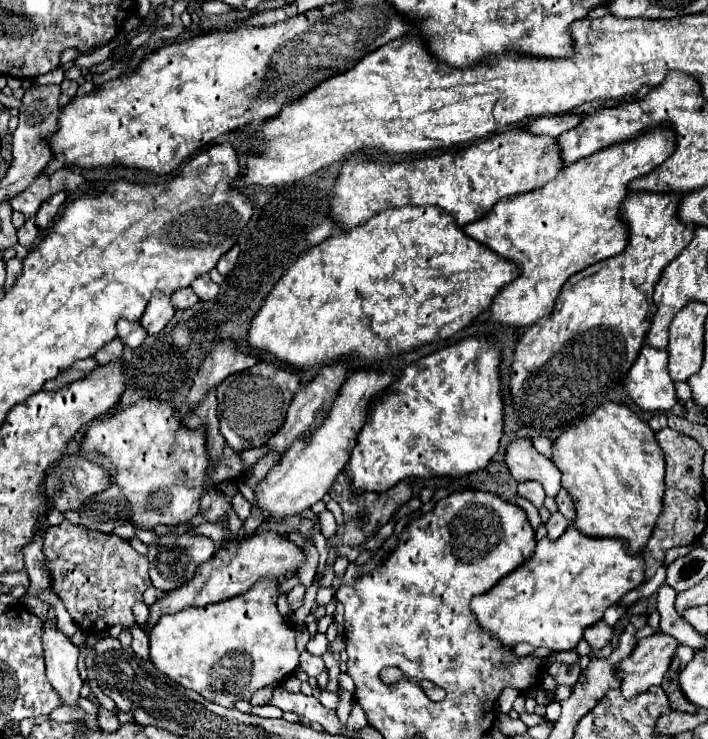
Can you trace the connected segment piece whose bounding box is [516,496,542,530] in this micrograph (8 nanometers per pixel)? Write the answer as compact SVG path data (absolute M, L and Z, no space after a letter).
M516 496L516 504L528 514L528 520L530 520L530 524L532 524L532 528L536 530L540 524L542 524L542 520L540 520L540 512L538 512L538 508L534 506L534 504L530 504L530 500L524 500L524 498L520 498L520 496Z

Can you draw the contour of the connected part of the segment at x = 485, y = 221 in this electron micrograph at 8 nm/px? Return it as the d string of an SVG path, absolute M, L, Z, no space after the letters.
M666 128L648 130L646 134L630 140L630 142L622 142L622 144L604 148L602 152L596 152L584 160L578 160L572 166L564 166L558 172L558 176L554 180L550 180L546 186L532 190L528 194L508 196L508 198L500 200L488 212L488 216L484 216L482 220L462 226L462 230L470 238L478 240L480 244L488 246L492 252L496 252L502 258L516 262L516 266L520 266L520 274L510 284L506 284L492 300L492 304L488 308L488 322L506 326L506 328L528 328L528 326L536 324L540 318L552 314L556 298L558 298L564 282L572 274L588 268L590 264L596 264L600 260L620 254L626 248L628 232L626 232L626 226L620 222L618 208L626 196L628 184L634 178L640 178L640 176L646 176L648 172L652 172L672 152L674 152L674 134L670 130L666 130Z

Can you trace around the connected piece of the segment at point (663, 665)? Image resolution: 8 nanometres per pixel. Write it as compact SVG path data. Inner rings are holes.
M662 632L638 640L632 656L618 664L624 698L628 700L640 692L646 692L650 686L660 684L678 646L680 642L674 636Z

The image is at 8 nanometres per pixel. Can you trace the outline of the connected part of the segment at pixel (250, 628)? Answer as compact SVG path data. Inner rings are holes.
M260 580L248 594L162 616L148 632L150 660L180 686L200 692L204 700L226 708L240 700L250 702L256 690L286 680L299 666L294 628L276 610L276 588L278 582Z

